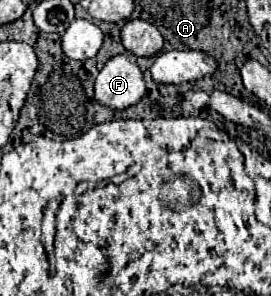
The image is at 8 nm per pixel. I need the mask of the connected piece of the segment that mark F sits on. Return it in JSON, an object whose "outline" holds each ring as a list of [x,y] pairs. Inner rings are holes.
{"outline":[[[116,55],[106,61],[94,83],[96,99],[110,109],[124,109],[138,103],[146,93],[146,83],[140,67],[126,55]]]}

